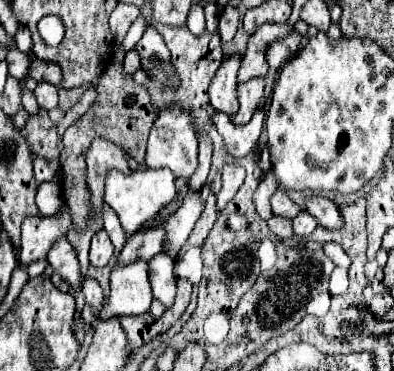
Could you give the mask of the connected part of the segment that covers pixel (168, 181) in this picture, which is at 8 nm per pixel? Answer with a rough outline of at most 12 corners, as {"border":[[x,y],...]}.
{"border":[[167,168],[109,170],[105,202],[127,234],[175,196]]}

